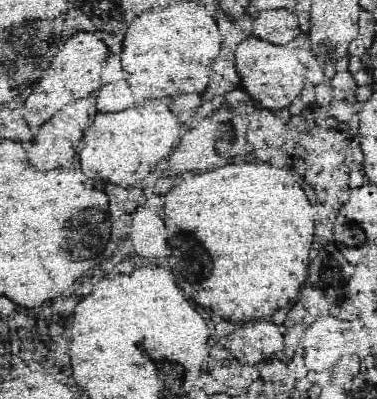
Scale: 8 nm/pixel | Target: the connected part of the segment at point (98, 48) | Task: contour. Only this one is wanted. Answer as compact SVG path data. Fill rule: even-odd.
M73 33L61 47L61 51L53 57L53 63L45 71L41 85L35 95L29 97L23 105L23 113L29 125L47 123L59 109L67 103L81 101L99 89L99 75L107 63L107 47L99 39L97 33Z

